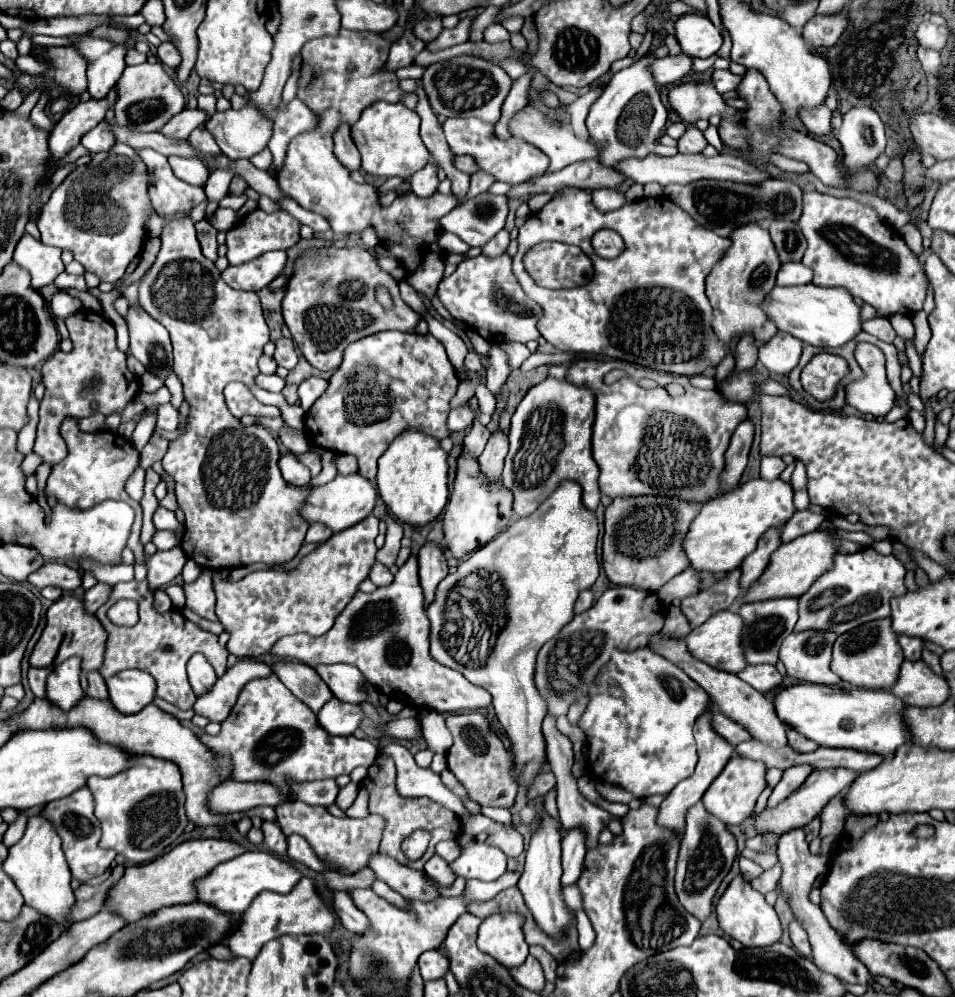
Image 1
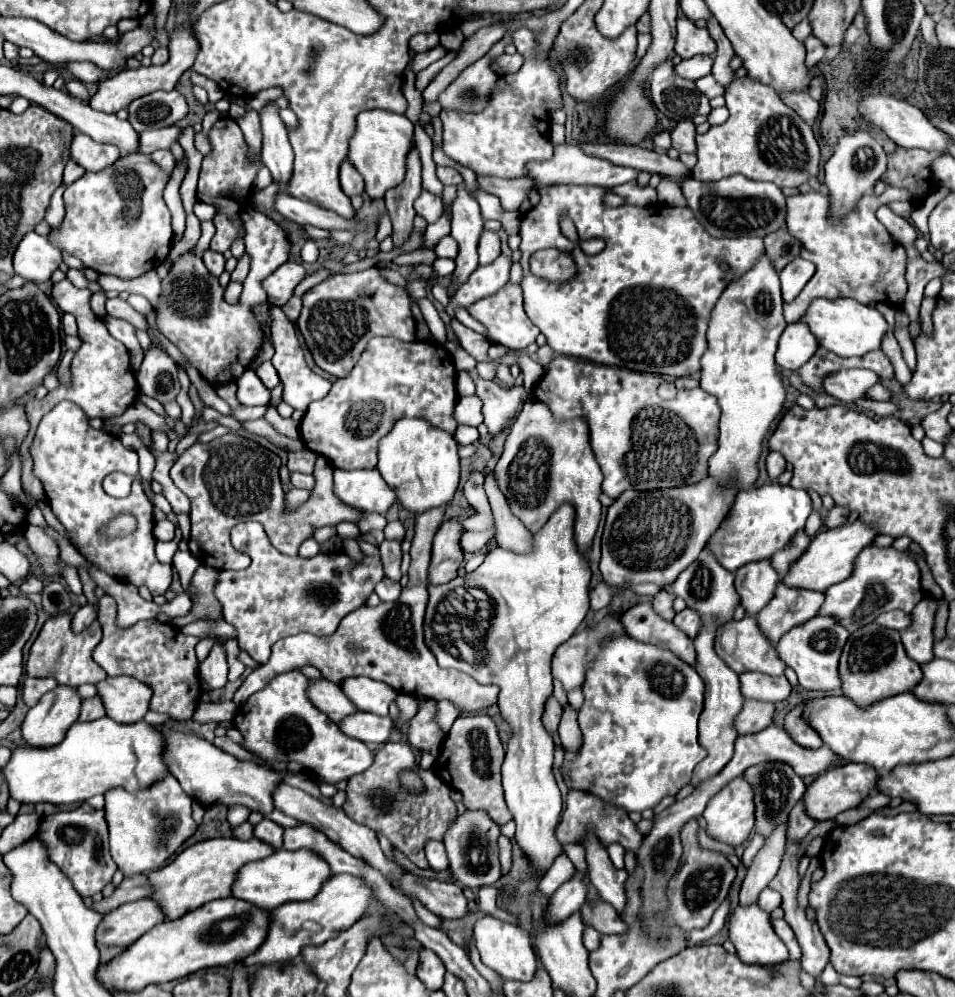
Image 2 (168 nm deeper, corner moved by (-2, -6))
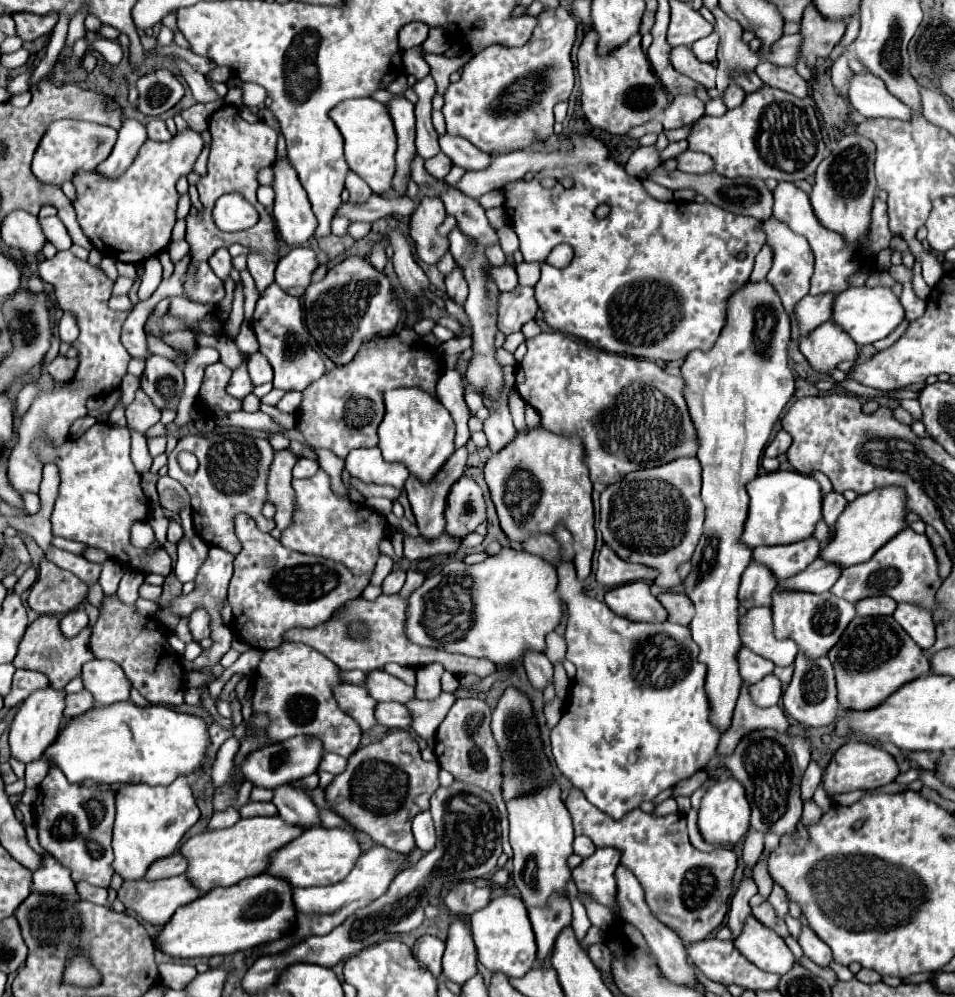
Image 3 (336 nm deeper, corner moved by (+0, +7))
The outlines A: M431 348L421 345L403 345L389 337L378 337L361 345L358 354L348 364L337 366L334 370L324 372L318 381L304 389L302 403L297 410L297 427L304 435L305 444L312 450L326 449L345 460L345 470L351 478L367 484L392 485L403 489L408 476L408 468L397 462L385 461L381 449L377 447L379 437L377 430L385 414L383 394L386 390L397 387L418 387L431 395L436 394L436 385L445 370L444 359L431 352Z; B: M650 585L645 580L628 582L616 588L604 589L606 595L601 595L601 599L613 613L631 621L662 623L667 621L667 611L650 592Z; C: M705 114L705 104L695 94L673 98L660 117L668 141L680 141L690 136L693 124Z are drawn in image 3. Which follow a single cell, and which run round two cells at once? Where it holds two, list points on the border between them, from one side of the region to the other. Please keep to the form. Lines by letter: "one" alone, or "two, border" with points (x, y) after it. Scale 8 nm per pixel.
A: two, border (376, 446), (356, 447), (345, 460)
B: one
C: two, border (692, 124), (684, 124), (676, 128), (663, 130)

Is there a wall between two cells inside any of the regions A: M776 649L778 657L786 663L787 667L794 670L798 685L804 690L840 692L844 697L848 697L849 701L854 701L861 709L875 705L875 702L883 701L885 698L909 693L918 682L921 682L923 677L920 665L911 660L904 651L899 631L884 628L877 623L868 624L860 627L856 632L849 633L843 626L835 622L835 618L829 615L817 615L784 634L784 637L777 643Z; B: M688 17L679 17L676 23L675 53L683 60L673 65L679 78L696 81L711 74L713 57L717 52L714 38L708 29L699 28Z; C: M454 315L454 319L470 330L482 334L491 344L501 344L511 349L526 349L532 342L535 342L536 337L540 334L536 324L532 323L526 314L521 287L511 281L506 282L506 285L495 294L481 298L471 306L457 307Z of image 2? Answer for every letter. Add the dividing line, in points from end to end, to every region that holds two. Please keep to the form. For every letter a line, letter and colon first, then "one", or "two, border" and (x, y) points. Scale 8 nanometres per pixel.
A: two, border (849, 633), (838, 658), (840, 691)
B: two, border (712, 57), (699, 54), (683, 59)
C: two, border (465, 308), (482, 326), (495, 342)

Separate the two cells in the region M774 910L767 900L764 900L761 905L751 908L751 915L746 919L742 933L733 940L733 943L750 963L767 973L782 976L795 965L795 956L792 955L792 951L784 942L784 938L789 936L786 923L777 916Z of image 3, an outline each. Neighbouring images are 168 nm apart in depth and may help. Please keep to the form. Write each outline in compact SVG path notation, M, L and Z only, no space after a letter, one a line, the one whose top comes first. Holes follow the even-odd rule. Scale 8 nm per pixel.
M764 900L761 905L751 908L751 914L754 918L765 927L772 929L780 937L786 938L789 936L789 930L787 929L785 921L777 916L775 909L772 905Z
M751 914L733 943L750 963L767 973L782 976L795 965L795 956L784 941L783 937L762 925Z

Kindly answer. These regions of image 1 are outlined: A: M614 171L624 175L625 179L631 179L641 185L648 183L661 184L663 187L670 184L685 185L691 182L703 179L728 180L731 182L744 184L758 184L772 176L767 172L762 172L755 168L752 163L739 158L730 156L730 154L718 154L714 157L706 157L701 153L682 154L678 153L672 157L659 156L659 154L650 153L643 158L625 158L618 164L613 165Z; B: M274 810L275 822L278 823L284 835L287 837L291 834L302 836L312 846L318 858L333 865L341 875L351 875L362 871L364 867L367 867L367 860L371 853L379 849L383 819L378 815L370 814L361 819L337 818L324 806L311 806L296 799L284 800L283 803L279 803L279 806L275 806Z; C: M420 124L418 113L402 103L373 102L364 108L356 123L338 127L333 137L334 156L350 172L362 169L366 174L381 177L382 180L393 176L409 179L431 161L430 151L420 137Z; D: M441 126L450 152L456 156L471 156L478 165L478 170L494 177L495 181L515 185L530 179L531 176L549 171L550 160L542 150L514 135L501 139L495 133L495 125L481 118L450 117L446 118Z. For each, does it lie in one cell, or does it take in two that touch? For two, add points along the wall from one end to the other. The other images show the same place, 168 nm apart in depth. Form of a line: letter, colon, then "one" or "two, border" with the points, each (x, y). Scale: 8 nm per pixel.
A: one
B: one
C: two, border (351, 125), (350, 136), (359, 152), (361, 168)
D: one

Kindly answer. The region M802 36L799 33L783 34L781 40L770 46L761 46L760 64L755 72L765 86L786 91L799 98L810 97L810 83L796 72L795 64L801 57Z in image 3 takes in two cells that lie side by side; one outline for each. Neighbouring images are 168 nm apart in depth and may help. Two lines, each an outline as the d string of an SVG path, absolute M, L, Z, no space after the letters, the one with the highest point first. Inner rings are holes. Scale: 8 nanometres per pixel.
M799 33L783 34L781 40L774 41L770 46L761 46L761 59L779 66L795 66L801 57L802 36Z
M761 59L755 72L764 81L765 86L786 91L794 97L810 97L810 83L802 79L796 72L795 66L774 65Z

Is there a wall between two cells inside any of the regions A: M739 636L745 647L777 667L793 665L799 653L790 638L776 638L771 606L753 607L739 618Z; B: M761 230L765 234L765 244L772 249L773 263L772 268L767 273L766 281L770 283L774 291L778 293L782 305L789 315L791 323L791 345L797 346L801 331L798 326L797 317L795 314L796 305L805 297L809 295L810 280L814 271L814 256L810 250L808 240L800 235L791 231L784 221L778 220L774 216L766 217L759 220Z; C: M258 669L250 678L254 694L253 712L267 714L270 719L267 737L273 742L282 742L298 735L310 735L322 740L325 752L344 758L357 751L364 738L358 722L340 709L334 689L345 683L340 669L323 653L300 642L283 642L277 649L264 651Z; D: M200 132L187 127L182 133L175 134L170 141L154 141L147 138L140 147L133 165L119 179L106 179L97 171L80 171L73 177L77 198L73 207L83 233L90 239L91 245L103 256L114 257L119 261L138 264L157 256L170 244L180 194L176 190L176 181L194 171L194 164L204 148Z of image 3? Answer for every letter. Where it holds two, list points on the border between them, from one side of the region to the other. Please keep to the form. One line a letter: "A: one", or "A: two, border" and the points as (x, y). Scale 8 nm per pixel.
A: one
B: one
C: one
D: one

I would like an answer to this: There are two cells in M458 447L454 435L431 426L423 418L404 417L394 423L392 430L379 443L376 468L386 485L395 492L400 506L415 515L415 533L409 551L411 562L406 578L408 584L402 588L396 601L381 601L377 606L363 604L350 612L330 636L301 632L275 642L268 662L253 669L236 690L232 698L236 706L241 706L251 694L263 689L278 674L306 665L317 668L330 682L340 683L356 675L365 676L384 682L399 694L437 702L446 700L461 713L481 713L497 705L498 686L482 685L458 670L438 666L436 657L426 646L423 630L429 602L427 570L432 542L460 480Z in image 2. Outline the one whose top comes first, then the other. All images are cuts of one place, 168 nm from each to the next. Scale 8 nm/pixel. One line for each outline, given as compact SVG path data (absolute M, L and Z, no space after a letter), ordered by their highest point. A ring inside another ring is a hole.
M404 417L394 423L379 443L376 468L405 511L423 514L447 506L454 498L461 474L458 447L454 435L431 426L423 418Z
M441 506L439 509L427 510L423 514L415 515L415 533L413 540L411 540L412 548L409 551L411 562L407 570L408 578L406 578L408 584L402 588L401 594L396 601L381 601L377 606L363 604L360 608L345 616L336 632L330 634L330 636L314 636L314 634L309 634L309 632L301 632L301 634L288 636L275 642L271 648L271 656L268 662L253 669L253 672L246 676L244 682L236 690L234 698L232 698L234 704L241 706L251 694L263 689L278 674L284 674L284 672L310 665L317 668L324 676L324 679L330 680L330 682L340 683L341 680L356 675L365 676L372 680L384 682L384 684L387 684L399 694L410 694L410 696L415 696L416 699L432 699L437 700L437 702L446 700L451 702L461 713L481 713L497 705L498 686L482 685L476 682L476 679L468 677L468 675L460 673L458 670L440 668L436 657L425 643L423 623L429 602L427 570L430 565L433 538L438 531L438 527L443 523L442 519L445 509L446 506Z

